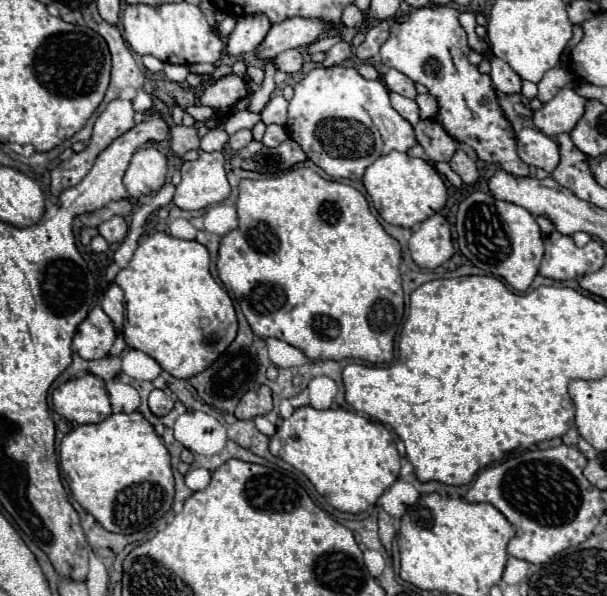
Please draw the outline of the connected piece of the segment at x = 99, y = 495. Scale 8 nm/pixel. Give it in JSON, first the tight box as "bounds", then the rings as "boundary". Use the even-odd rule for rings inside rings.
{"bounds":[60,412,174,532],"boundary":[[[140,412],[112,414],[100,424],[84,424],[66,434],[60,444],[60,466],[76,502],[108,532],[140,532],[162,518],[174,500],[170,454]]]}

